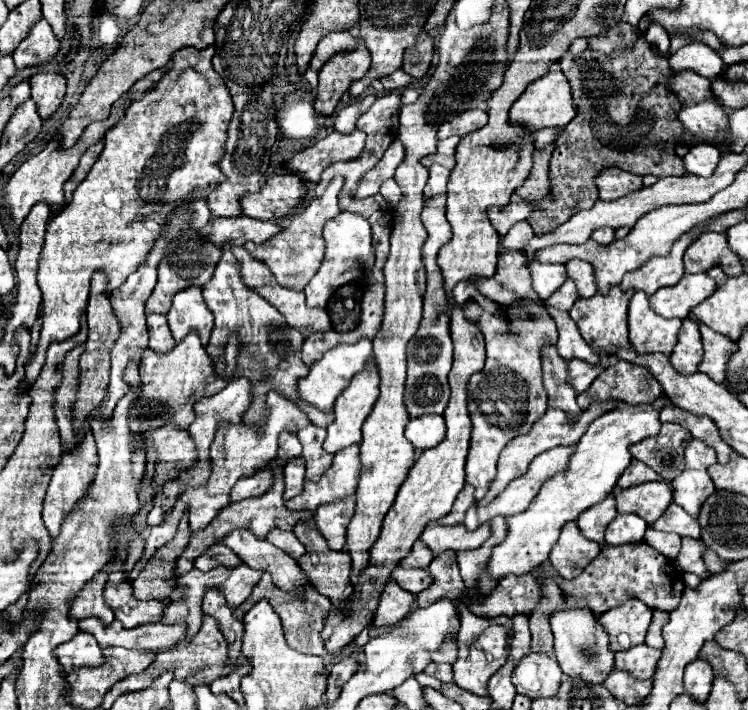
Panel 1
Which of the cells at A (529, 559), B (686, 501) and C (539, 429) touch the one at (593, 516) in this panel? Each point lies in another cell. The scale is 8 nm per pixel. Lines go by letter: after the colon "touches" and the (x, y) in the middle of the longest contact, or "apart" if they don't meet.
A: touches (592, 505)
B: apart
C: apart

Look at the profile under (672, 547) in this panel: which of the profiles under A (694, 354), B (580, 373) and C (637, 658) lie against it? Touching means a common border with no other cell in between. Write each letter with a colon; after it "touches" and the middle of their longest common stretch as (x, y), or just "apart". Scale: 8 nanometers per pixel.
A: apart
B: apart
C: apart

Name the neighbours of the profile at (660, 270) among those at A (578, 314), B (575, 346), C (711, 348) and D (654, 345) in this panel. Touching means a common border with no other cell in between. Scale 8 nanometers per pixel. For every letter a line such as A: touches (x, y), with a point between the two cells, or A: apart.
A: touches (625, 291)
B: apart
C: apart
D: touches (643, 292)

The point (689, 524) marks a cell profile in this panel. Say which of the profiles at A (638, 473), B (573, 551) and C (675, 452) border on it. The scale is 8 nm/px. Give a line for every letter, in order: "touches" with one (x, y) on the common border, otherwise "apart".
A: apart
B: apart
C: apart

